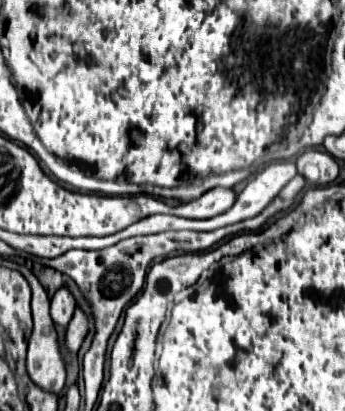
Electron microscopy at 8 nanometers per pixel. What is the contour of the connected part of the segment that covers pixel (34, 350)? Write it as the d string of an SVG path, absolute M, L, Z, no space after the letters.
M23 270L21 274L27 278L31 290L33 290L33 332L29 338L29 348L27 348L27 374L33 380L33 384L41 386L41 390L45 392L53 392L59 394L65 386L65 364L63 358L59 354L59 342L57 342L57 332L55 332L55 324L49 316L49 296L43 290L43 286L39 284L39 280L33 276L33 272Z

